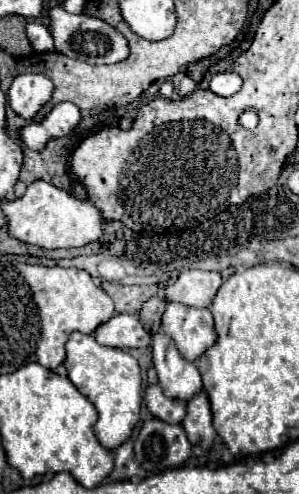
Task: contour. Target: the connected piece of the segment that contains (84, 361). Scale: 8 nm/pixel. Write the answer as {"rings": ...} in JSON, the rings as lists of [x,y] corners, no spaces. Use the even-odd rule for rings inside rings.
{"rings":[[[73,332],[69,336],[65,350],[67,350],[65,368],[69,372],[69,380],[81,394],[85,394],[95,404],[99,412],[95,436],[101,442],[101,446],[105,446],[107,450],[115,450],[131,436],[131,430],[139,420],[143,400],[139,364],[129,352],[121,348],[101,346],[93,336],[81,332]]]}

